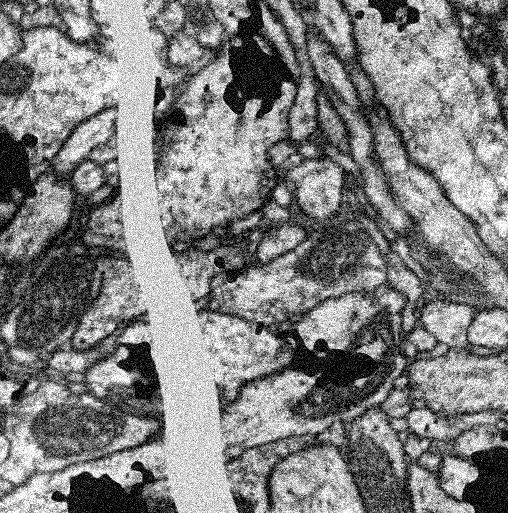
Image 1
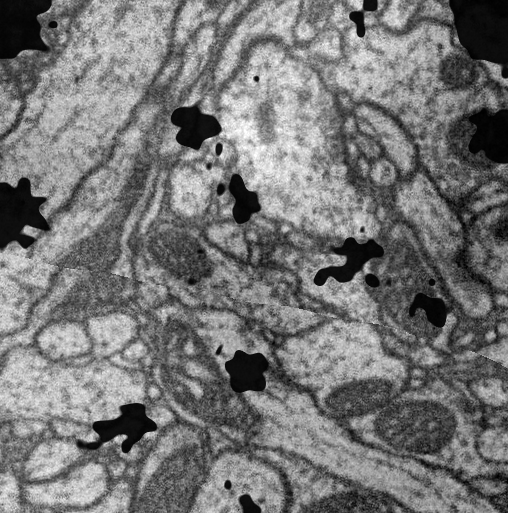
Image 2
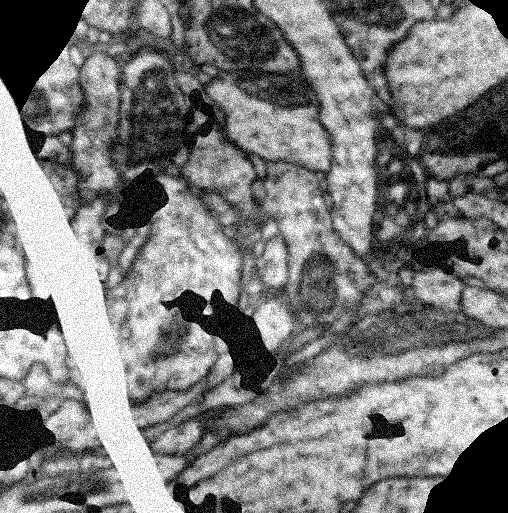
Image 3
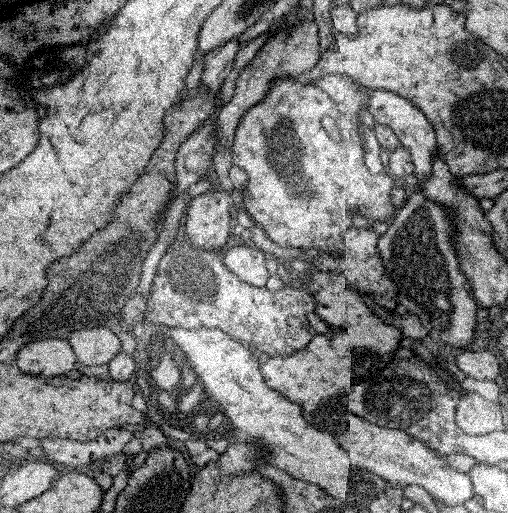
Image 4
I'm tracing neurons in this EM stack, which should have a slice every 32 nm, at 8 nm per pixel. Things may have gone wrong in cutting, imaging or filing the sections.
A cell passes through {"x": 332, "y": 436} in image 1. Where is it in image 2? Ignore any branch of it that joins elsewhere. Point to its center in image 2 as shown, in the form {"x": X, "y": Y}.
{"x": 218, "y": 444}

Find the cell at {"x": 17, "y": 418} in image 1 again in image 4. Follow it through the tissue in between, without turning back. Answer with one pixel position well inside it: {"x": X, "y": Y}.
{"x": 410, "y": 396}

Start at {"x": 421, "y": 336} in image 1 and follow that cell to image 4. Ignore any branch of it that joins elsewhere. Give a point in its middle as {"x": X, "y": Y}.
{"x": 122, "y": 366}

